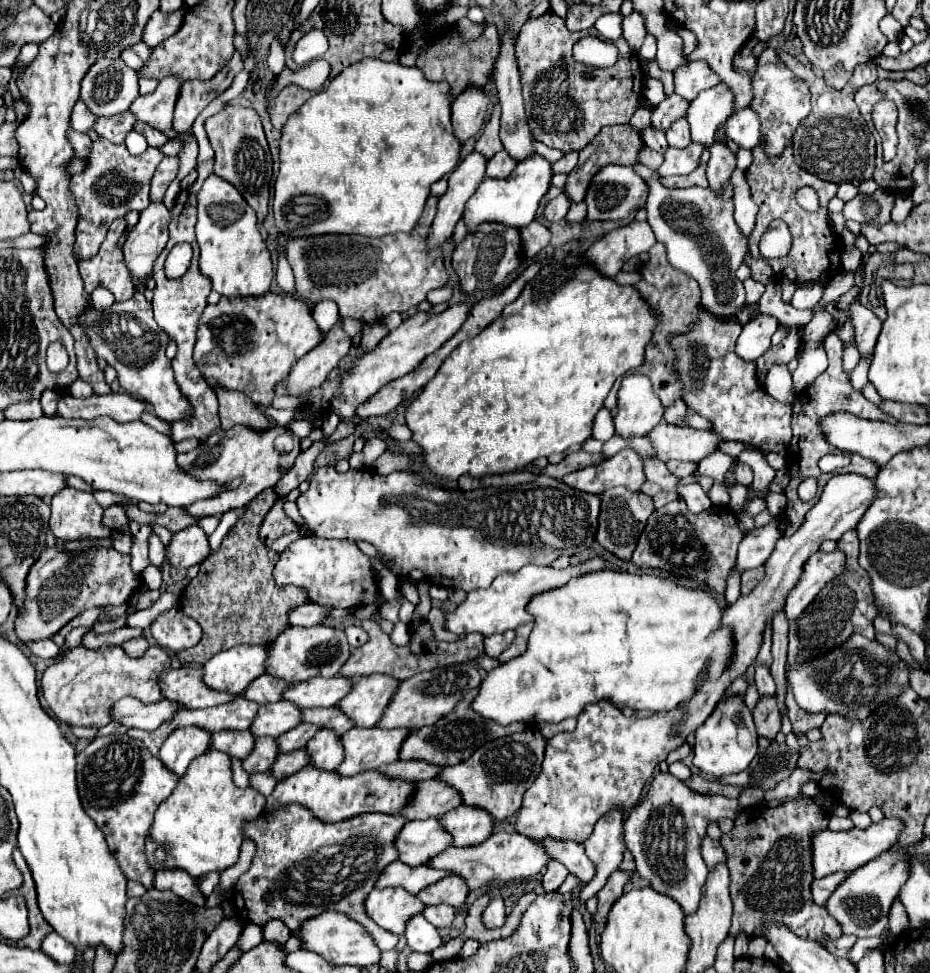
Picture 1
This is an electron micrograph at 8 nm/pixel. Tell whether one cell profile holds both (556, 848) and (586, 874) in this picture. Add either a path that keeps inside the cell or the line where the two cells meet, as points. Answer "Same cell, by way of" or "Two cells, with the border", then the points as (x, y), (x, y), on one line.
Same cell, by way of (584, 874)

